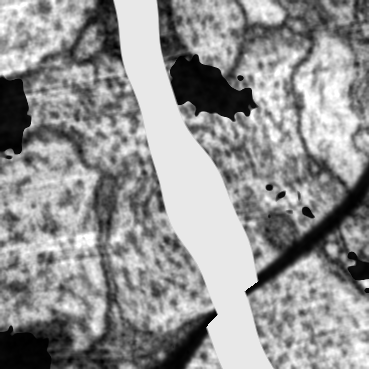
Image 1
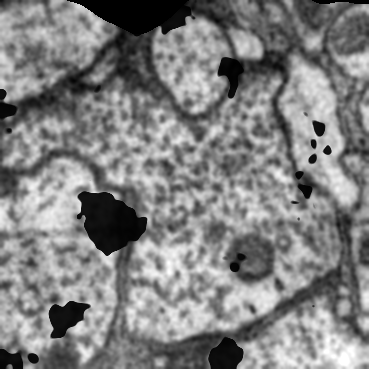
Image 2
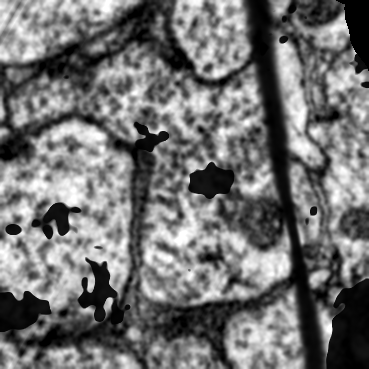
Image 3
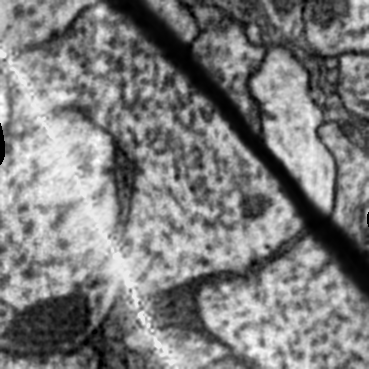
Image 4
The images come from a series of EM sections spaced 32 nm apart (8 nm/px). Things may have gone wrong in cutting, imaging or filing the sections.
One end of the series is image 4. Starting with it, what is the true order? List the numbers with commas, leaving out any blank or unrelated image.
4, 1, 2, 3

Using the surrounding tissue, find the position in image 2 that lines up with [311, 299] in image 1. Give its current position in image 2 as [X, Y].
[319, 354]

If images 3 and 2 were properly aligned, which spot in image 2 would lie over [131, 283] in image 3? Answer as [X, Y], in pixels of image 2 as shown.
[117, 320]

